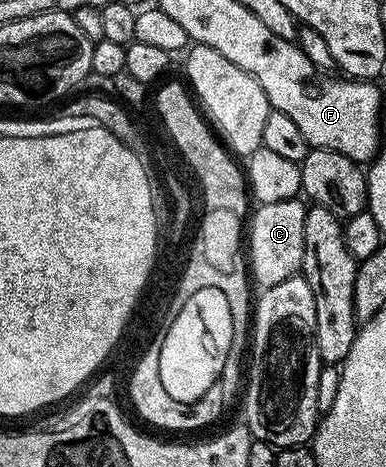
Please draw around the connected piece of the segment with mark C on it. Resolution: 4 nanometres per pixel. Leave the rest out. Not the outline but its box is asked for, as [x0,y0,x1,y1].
[247,198,307,289]

